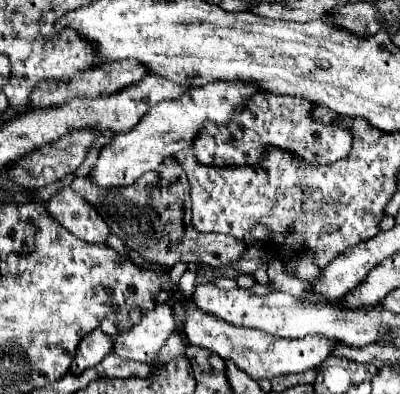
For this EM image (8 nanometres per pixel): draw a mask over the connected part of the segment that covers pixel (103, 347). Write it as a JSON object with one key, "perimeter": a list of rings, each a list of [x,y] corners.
{"perimeter":[[[96,328],[88,336],[84,336],[84,340],[78,344],[76,358],[70,366],[70,370],[80,374],[86,368],[100,364],[104,360],[104,356],[110,354],[110,350],[112,350],[112,338],[106,336],[104,332],[100,332],[100,328]]]}

